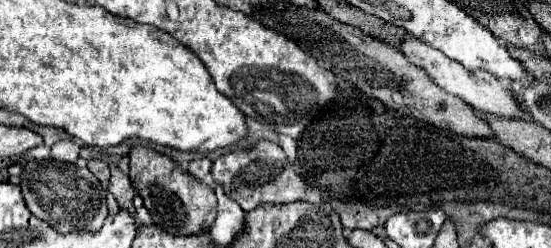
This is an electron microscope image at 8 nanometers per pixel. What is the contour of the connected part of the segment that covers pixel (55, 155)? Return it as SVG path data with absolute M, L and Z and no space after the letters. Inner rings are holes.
M70 139L68 141L58 141L50 149L50 159L62 161L62 163L76 163L78 151L80 151L80 145L78 143L74 143Z

